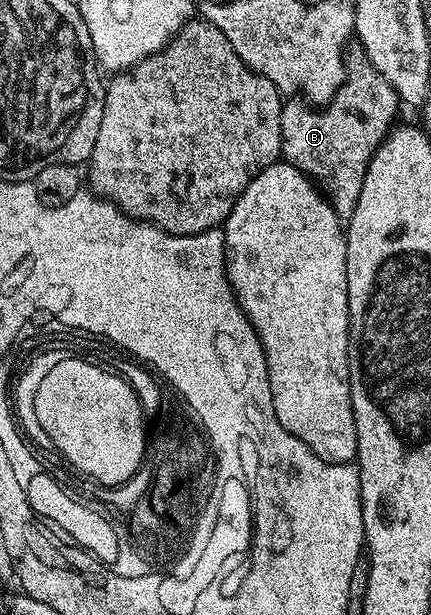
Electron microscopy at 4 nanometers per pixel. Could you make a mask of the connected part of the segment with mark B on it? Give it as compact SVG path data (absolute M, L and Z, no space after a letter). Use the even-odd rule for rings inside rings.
M357 51L347 54L344 86L327 105L309 107L300 99L289 101L282 111L283 160L315 182L341 222L346 223L354 215L358 195L362 195L370 159L397 124L396 112L402 109L400 96L372 66L367 53Z

